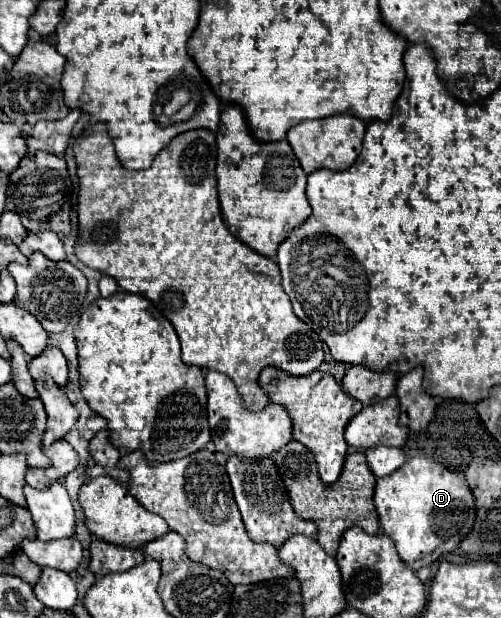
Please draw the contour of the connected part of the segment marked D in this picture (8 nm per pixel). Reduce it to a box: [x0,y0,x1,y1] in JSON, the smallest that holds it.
[373,456,475,568]

